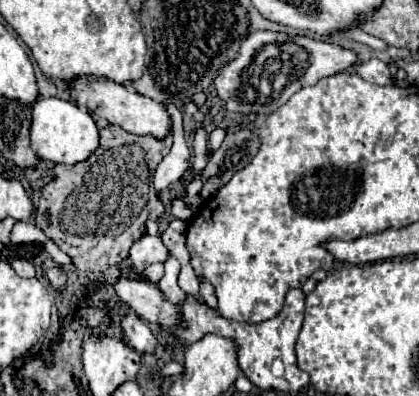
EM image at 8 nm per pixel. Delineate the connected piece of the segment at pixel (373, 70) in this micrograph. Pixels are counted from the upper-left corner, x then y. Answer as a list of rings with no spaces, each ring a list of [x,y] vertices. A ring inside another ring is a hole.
[[[371,58],[371,60],[363,62],[361,68],[359,68],[359,66],[355,68],[355,72],[357,72],[363,80],[367,80],[367,82],[371,82],[371,84],[393,86],[393,76],[391,76],[391,72],[389,72],[389,66],[387,66],[383,60],[379,60],[379,58]]]

